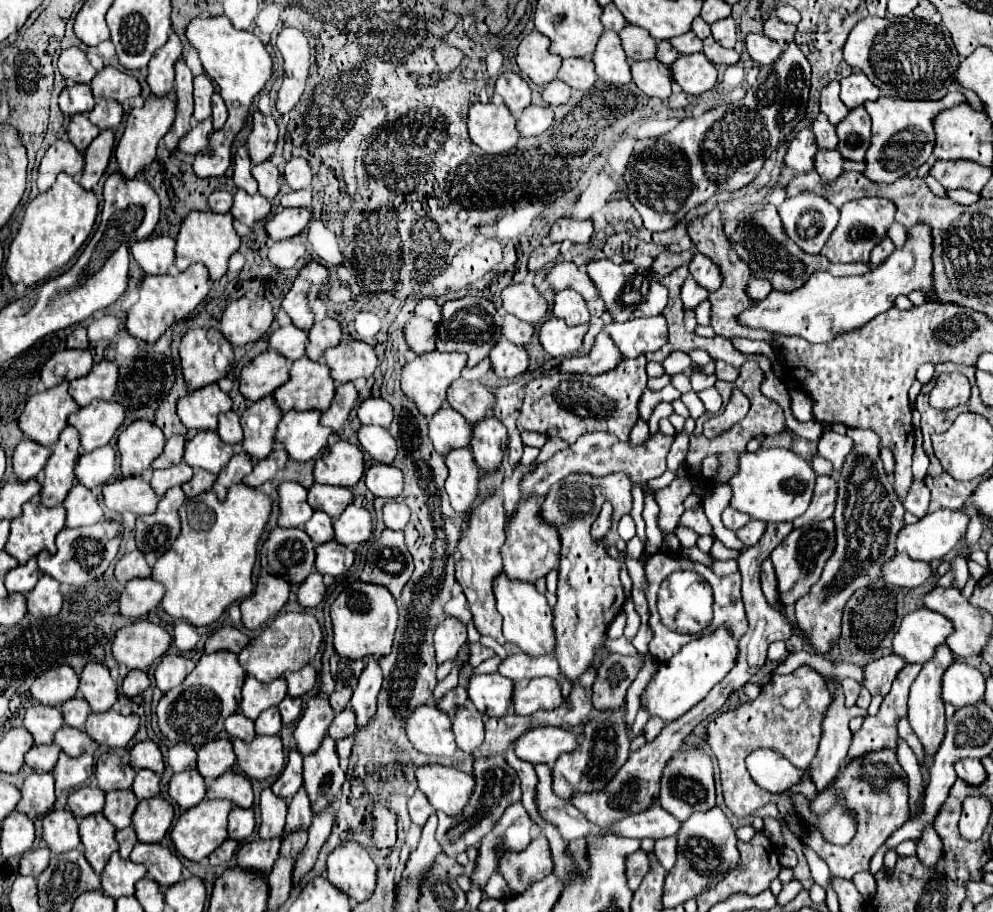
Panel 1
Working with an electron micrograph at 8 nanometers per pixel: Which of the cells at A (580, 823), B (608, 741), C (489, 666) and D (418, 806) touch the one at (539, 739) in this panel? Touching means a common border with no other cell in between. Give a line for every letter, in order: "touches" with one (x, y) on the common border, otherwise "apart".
A: touches (544, 764)
B: touches (566, 753)
C: apart
D: apart

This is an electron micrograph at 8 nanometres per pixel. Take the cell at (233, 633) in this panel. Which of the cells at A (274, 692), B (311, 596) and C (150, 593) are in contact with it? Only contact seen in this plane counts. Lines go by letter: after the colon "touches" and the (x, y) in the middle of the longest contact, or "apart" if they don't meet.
A: apart
B: apart
C: apart

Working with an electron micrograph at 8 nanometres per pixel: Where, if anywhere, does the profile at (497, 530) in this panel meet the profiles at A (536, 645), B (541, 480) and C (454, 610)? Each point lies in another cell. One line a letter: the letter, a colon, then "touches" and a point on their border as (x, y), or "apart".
A: touches (497, 609)
B: apart
C: touches (468, 606)

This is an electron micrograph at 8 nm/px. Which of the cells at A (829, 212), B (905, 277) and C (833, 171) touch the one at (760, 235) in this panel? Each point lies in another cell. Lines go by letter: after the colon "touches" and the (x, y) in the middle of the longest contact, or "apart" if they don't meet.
A: touches (789, 237)
B: touches (818, 271)
C: apart

